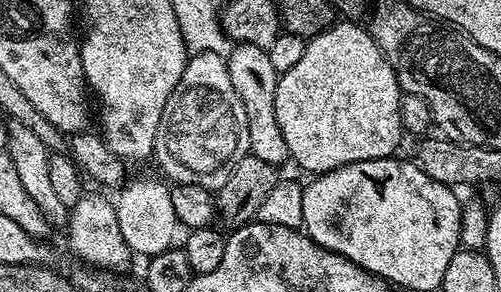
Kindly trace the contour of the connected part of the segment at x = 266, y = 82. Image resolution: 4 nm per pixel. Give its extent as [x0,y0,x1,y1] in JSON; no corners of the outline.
[225,43,288,166]

